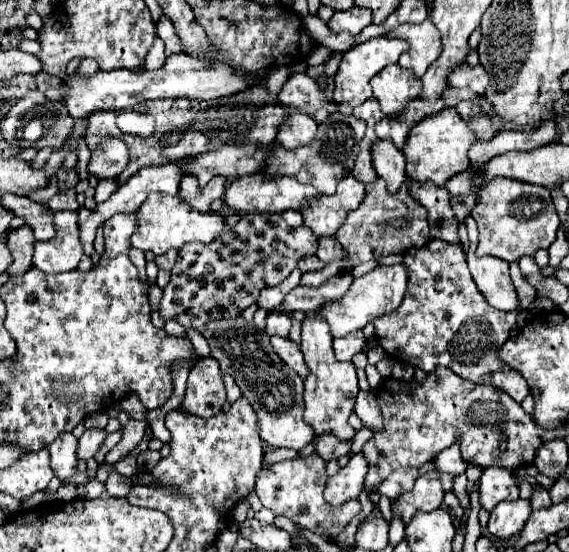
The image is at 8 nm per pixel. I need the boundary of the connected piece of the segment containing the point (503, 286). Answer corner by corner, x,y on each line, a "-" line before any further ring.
473,218
465,220
467,232
469,232
469,240
471,240
471,248
467,254
467,264
471,270
471,276
479,288
479,292
485,296
485,300
489,302
489,306
493,306
495,310
501,312
513,312
519,308
519,298
515,292
515,286
511,282
509,276
509,264
493,258
493,256
485,256
485,258
477,258
475,256
475,246
477,246
477,224

